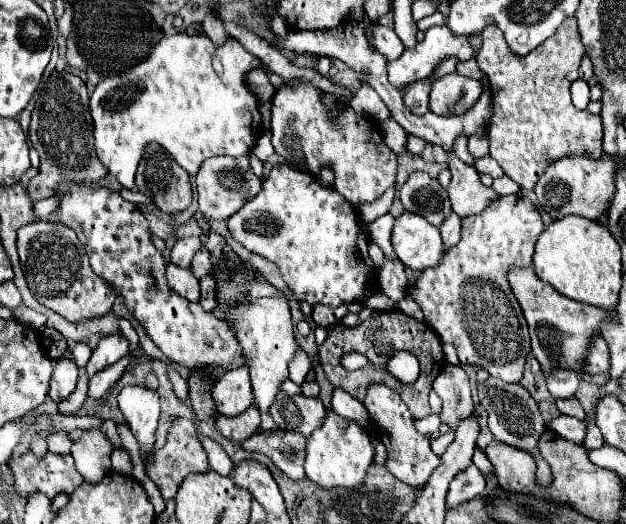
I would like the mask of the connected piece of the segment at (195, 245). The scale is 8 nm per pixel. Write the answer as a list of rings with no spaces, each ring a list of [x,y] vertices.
[[[183,237],[177,239],[173,249],[171,249],[171,263],[183,267],[183,269],[191,269],[191,261],[197,255],[197,251],[201,249],[201,241],[197,237]]]

